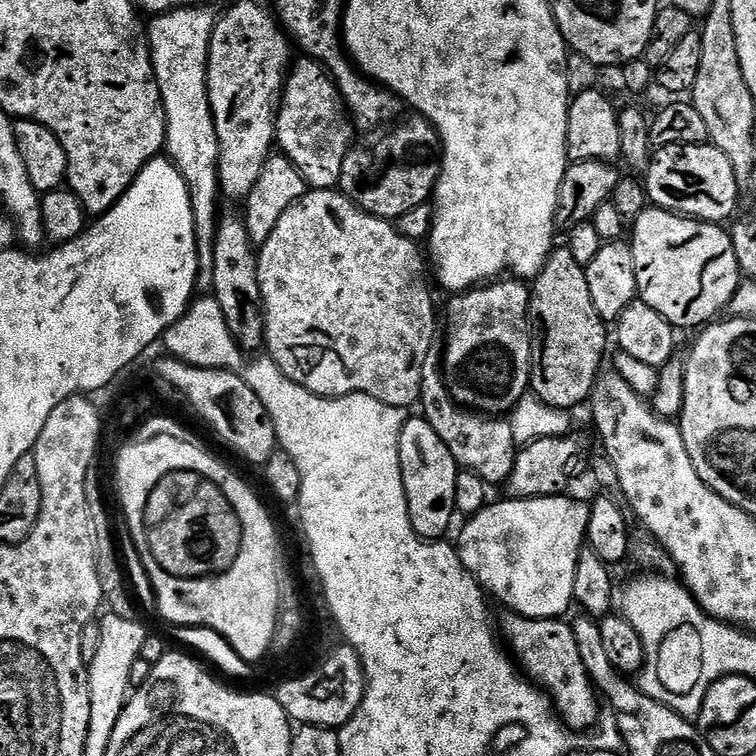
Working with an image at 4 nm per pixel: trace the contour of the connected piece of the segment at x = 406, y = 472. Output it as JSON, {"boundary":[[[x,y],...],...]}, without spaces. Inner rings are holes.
{"boundary":[[[423,418],[405,419],[400,435],[400,465],[412,529],[424,540],[447,537],[452,519],[457,519],[458,516],[454,502],[454,482],[458,482],[458,465],[454,454],[450,454],[446,442],[438,438],[430,422]]]}

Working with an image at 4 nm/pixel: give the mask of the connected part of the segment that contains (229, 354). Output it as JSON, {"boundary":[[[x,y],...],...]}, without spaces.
{"boundary":[[[204,294],[193,299],[188,309],[178,318],[178,322],[174,322],[165,330],[162,337],[163,344],[168,351],[165,353],[171,359],[181,360],[183,364],[189,364],[195,368],[223,368],[239,373],[240,363],[246,359],[245,353],[234,342],[224,321],[224,315],[220,313],[216,297],[212,294]]]}

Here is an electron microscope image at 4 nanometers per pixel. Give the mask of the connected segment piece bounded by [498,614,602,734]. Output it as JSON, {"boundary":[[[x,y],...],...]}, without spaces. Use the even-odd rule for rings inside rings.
{"boundary":[[[508,614],[504,621],[499,621],[498,628],[507,651],[514,657],[523,675],[548,693],[556,715],[567,728],[577,734],[584,734],[597,727],[602,716],[601,701],[588,677],[586,666],[582,666],[582,654],[578,654],[578,642],[574,642],[571,623],[564,622],[560,618],[531,620],[525,616]]]}

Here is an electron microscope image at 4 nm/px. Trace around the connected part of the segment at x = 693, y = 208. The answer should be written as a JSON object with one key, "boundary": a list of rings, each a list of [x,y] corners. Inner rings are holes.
{"boundary":[[[710,142],[656,148],[643,182],[648,189],[648,199],[655,207],[677,212],[679,216],[707,220],[709,224],[731,221],[737,215],[736,203],[742,196],[730,158]]]}

